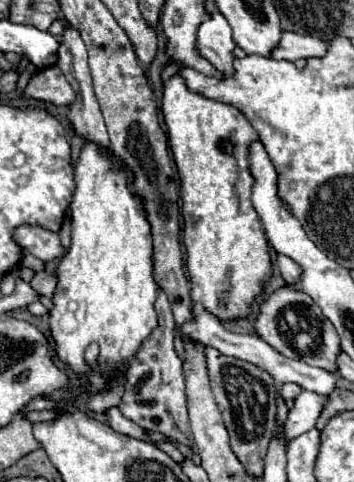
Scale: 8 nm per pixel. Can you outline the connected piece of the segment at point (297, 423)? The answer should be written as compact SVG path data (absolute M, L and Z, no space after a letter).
M302 391L302 395L294 399L294 407L288 411L288 419L280 427L280 439L290 443L298 435L310 431L316 425L316 419L324 403L326 403L326 397L316 395L312 391Z

